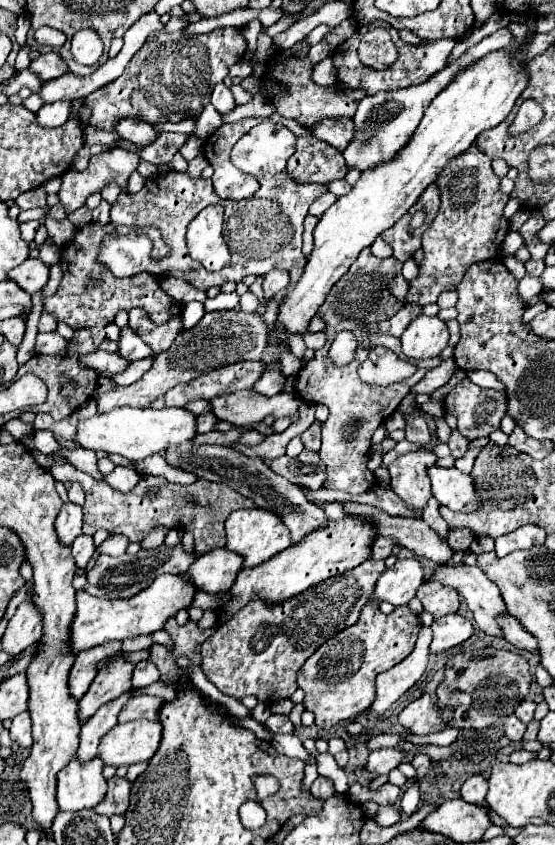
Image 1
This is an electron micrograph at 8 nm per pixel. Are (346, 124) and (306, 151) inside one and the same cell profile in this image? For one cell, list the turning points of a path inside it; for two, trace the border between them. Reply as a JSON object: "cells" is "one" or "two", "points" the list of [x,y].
{"cells":"two","points":[[310,130],[317,139],[326,141],[332,148],[338,149],[342,154]]}

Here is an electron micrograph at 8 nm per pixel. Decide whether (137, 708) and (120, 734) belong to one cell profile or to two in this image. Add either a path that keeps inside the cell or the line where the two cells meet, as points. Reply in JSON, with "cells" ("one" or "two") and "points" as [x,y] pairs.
{"cells":"two","points":[[118,722],[126,723],[129,721],[144,718],[147,718],[148,720],[160,720]]}

